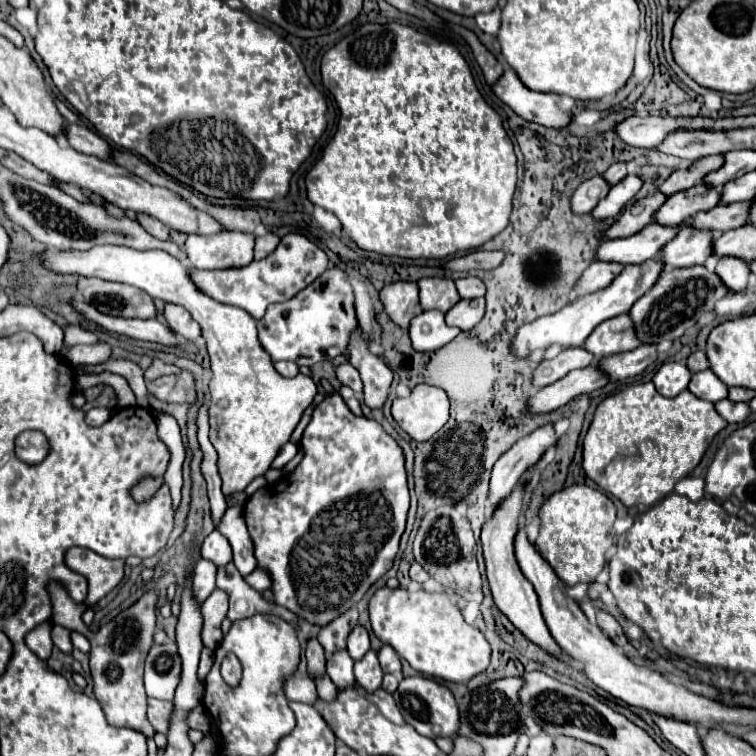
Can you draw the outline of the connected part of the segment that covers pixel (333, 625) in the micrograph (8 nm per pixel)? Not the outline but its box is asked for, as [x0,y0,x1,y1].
[318,610,358,654]

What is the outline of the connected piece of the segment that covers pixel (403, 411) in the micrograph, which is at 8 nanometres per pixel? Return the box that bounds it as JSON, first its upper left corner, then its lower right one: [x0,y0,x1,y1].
[392,384,448,440]

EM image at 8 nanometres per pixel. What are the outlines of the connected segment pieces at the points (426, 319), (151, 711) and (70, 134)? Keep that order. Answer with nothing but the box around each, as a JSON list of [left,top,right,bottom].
[[410,310,460,352],[148,698,172,734],[66,124,112,160]]

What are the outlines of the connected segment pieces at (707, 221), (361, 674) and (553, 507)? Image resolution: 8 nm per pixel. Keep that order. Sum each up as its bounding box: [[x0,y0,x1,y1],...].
[[692,202,750,234],[354,650,384,692],[536,486,616,586]]

